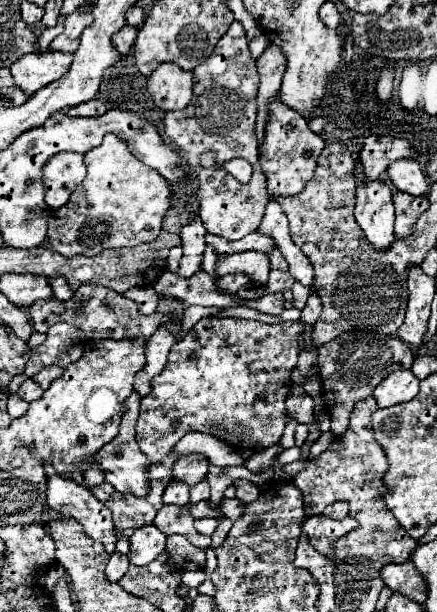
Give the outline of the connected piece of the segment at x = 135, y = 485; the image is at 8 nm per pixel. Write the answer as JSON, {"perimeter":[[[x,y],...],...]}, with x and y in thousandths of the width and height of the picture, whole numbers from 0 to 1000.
{"perimeter":[[[300,644],[291,650],[291,673],[277,683],[272,693],[272,709],[259,722],[240,725],[227,742],[217,742],[217,748],[204,748],[204,755],[222,755],[222,761],[231,761],[231,771],[240,775],[240,788],[249,788],[268,804],[300,804],[309,810],[332,810],[332,804],[341,801],[336,791],[336,765],[341,765],[341,748],[332,748],[332,742],[323,742],[314,719],[309,719],[309,690],[318,683],[318,644]]]}

